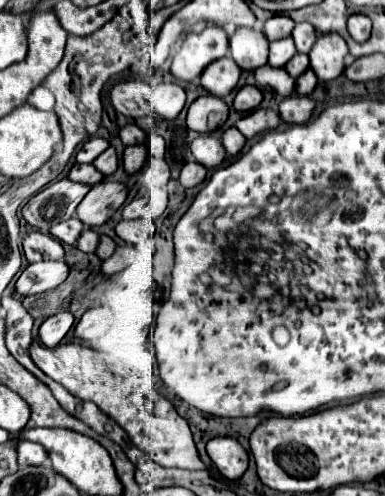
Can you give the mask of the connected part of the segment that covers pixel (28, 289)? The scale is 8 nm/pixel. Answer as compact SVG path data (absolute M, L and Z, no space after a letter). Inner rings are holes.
M64 260L58 262L36 262L16 280L16 292L20 296L34 296L58 288L70 274L70 266Z

